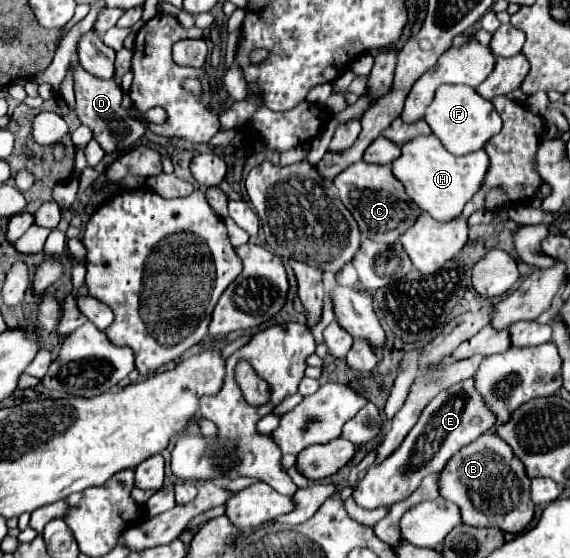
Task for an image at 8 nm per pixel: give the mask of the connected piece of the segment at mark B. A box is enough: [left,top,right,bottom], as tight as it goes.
[438,433,534,533]

